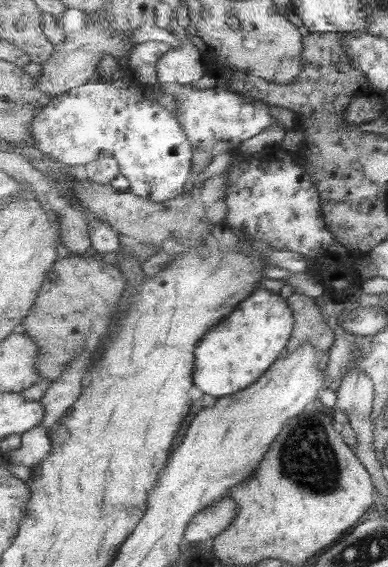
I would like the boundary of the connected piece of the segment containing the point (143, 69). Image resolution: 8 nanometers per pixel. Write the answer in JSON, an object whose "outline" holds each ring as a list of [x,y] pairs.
{"outline":[[[145,42],[133,47],[127,67],[142,87],[157,85],[157,62],[170,52],[171,45],[163,42]]]}

